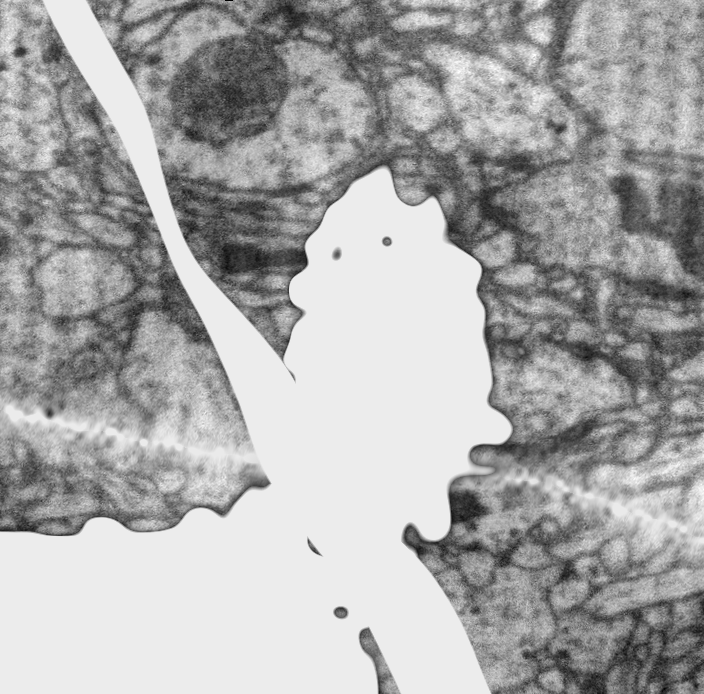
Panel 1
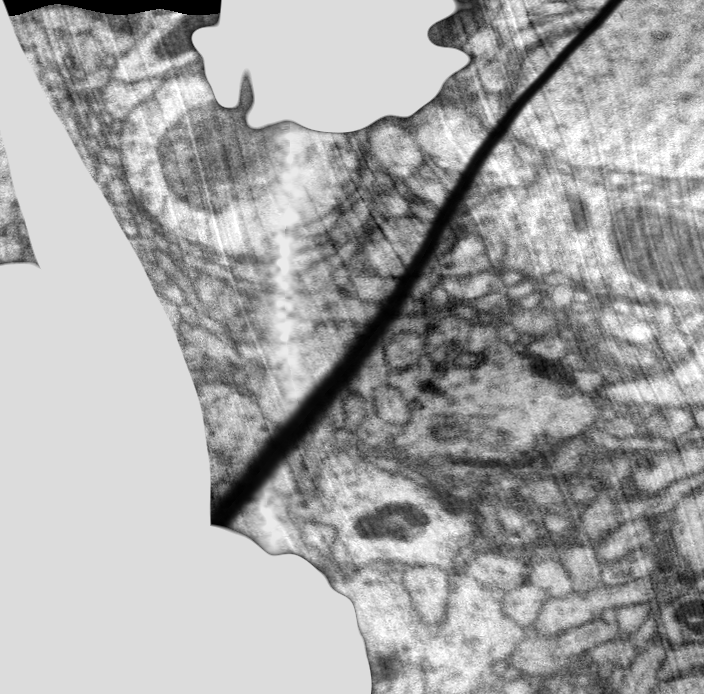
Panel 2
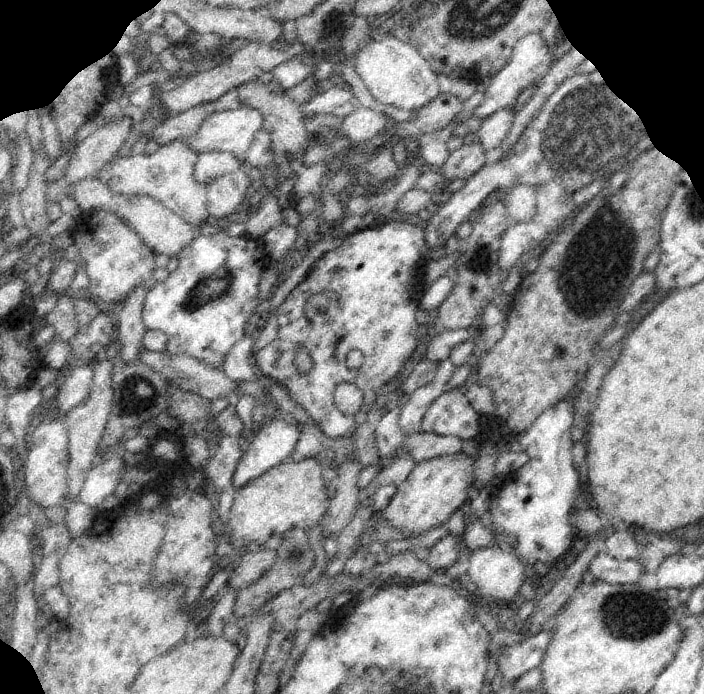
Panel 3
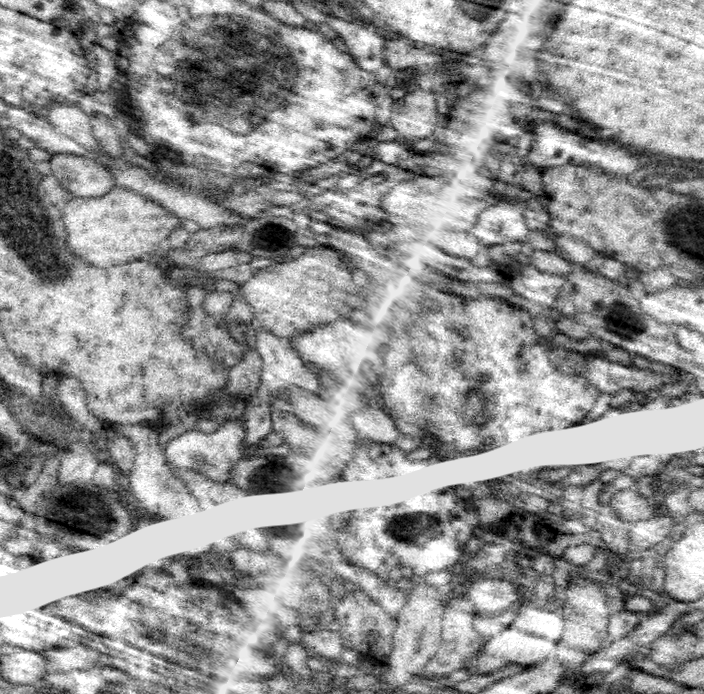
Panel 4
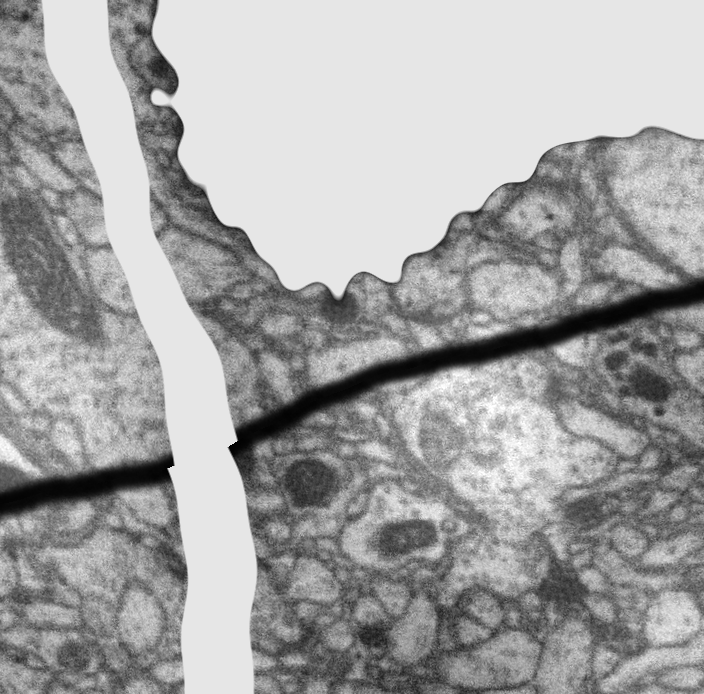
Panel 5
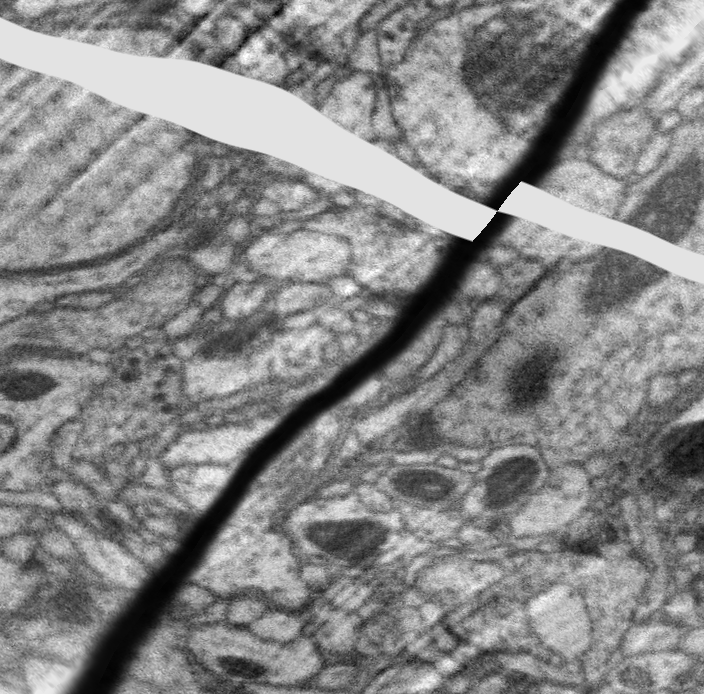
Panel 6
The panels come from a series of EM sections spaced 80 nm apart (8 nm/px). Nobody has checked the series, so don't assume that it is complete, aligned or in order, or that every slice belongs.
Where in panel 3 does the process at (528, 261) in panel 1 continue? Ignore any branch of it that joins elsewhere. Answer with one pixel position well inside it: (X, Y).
(412, 413)

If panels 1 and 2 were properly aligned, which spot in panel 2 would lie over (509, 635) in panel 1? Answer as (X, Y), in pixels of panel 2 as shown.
(470, 645)

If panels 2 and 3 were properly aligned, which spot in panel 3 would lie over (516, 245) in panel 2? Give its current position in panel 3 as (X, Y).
(489, 388)

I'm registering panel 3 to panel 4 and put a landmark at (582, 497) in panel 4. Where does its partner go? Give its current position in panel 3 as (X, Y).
(352, 195)

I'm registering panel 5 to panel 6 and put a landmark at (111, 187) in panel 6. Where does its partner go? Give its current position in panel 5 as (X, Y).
(692, 210)

